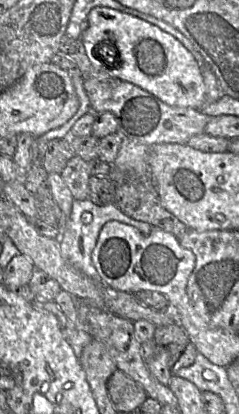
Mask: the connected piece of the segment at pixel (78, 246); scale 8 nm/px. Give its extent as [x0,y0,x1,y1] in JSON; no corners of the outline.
[59,200,156,279]

